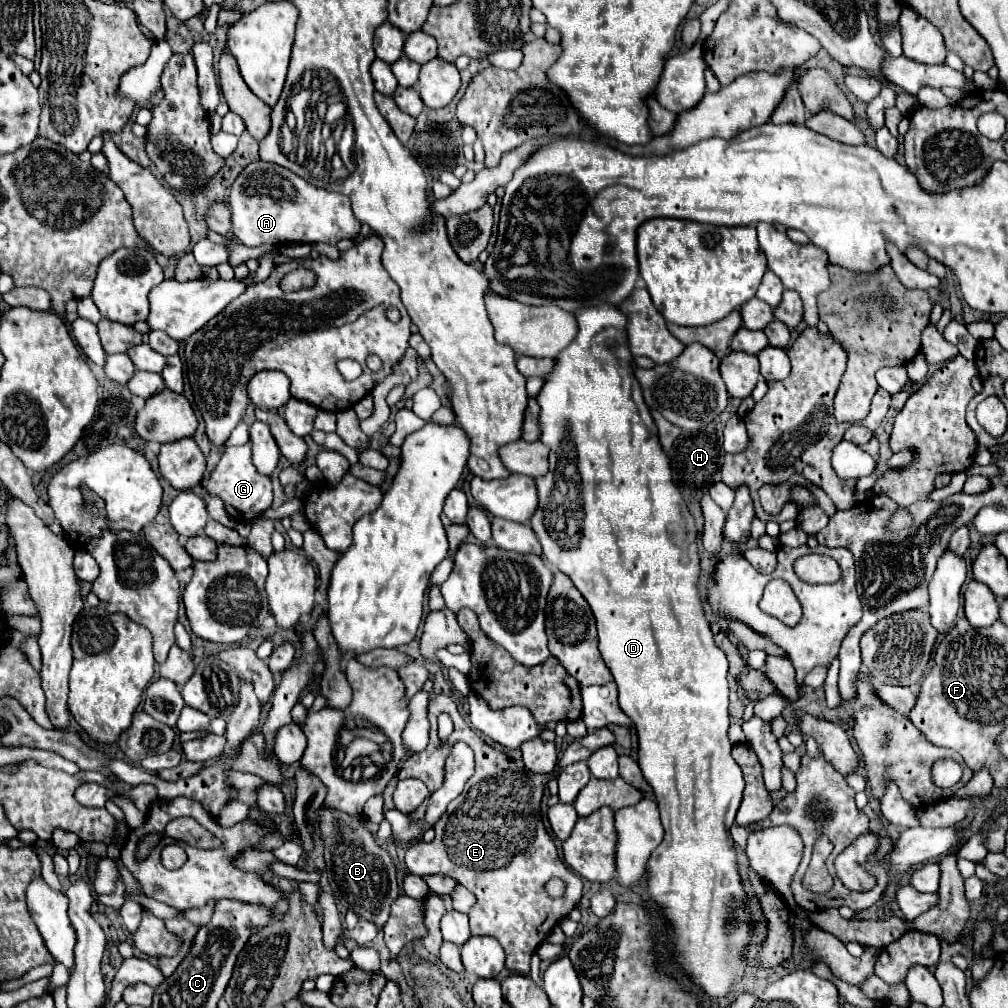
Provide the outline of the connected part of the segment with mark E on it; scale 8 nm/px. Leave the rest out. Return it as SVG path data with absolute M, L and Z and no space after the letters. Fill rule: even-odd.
M446 694L440 696L432 696L430 698L430 706L428 706L428 720L430 720L430 742L428 746L418 752L412 754L402 768L398 770L398 780L406 780L406 778L418 778L426 784L432 793L439 789L444 779L445 761L449 755L453 745L457 742L464 742L474 750L474 776L466 782L466 790L462 792L462 796L458 796L454 800L454 804L448 806L448 810L444 812L444 816L436 822L436 838L434 842L426 844L426 842L414 842L408 850L406 850L406 868L416 874L416 876L428 876L428 874L444 874L444 876L452 876L458 884L462 884L464 888L468 888L478 902L474 904L474 908L470 910L470 930L474 936L494 936L504 952L506 952L506 968L528 976L530 974L530 958L534 954L534 950L546 940L546 936L552 932L552 928L558 924L560 918L568 916L570 910L580 902L582 898L582 880L580 876L576 876L574 872L570 872L564 862L558 858L556 846L550 840L550 836L544 830L542 818L540 818L540 800L542 800L542 792L544 786L550 778L554 778L554 774L560 770L560 766L552 772L552 774L532 774L524 768L524 764L510 760L504 752L494 750L492 746L488 746L474 730L468 728L466 720L460 716L456 704L452 702L452 698L448 698ZM438 714L450 714L452 722L454 722L454 732L449 737L448 743L441 745L437 736L437 718ZM550 878L562 878L566 882L566 892L562 898L554 900L546 894L544 884Z

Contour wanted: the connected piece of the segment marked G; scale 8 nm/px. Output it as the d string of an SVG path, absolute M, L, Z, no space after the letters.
M228 446L222 454L222 460L218 462L218 466L214 468L214 472L210 474L210 478L206 480L206 488L216 494L222 496L228 514L236 520L236 522L250 522L256 516L260 516L264 510L270 508L272 504L272 484L270 484L270 476L264 476L256 470L256 466L252 464L252 452L250 446Z

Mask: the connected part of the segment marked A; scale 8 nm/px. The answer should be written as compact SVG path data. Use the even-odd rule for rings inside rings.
M250 162L232 184L230 194L232 210L232 232L244 246L272 244L276 248L286 244L316 244L324 242L336 246L336 242L350 238L356 240L360 234L360 222L356 220L350 198L338 192L328 192L308 184L288 168L270 162ZM274 198L296 198L296 200L274 200Z

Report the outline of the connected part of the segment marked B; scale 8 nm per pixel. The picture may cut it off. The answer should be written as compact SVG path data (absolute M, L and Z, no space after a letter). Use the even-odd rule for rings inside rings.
M322 810L320 834L324 840L328 882L334 896L342 906L356 912L362 920L374 922L376 928L382 930L390 914L390 904L400 896L398 876L392 858L386 850L378 846L374 834L364 828L364 820L350 818L340 810Z

